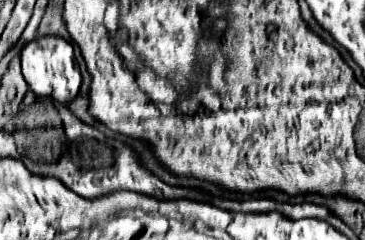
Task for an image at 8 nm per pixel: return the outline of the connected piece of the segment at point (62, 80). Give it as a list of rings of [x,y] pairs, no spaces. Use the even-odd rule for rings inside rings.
[[[54,35],[36,37],[30,43],[26,43],[20,57],[22,57],[24,79],[36,95],[52,97],[60,103],[70,103],[78,95],[80,85],[82,85],[82,75],[80,75],[78,61],[72,57],[72,43],[70,41],[66,41],[62,37],[54,37]]]

